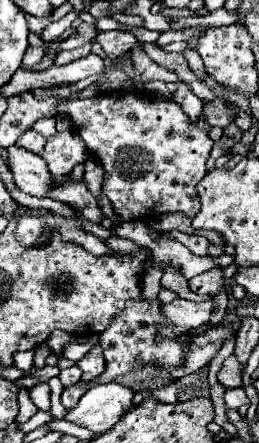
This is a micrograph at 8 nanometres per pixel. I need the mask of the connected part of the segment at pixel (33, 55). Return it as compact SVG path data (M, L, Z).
M47 43L44 47L30 46L23 57L21 67L28 68L39 63L43 57L45 50L48 47L49 43Z

